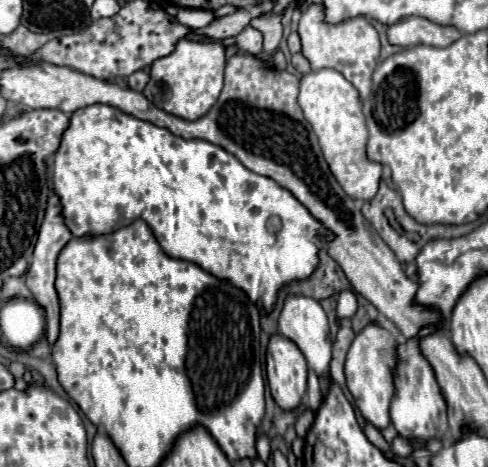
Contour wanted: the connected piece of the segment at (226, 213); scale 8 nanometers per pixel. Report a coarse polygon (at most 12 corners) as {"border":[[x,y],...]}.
{"border":[[104,104],[52,186],[72,236],[142,218],[264,314],[334,234],[224,148]]}

